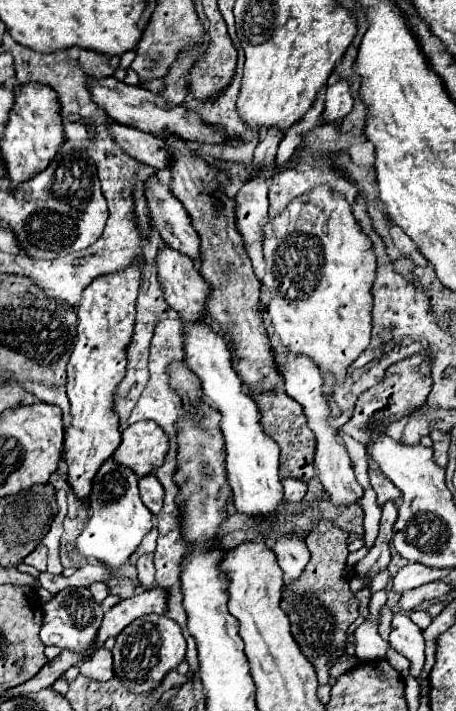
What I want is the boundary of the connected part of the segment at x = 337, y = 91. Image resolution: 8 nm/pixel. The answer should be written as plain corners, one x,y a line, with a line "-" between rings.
337,82
335,86
327,88
325,94
325,110
323,122
325,124
339,124
353,108
353,96
347,82

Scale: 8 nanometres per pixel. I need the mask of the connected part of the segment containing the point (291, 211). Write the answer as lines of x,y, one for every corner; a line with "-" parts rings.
321,186
293,200
277,218
265,224
263,254
267,270
261,282
271,292
267,314
273,322
273,330
289,348
289,352
305,354
319,366
325,382
323,394
331,396
333,388
345,382
347,368
359,358
361,352
367,350
371,342
371,290
377,276
371,240
361,232
347,200
341,194

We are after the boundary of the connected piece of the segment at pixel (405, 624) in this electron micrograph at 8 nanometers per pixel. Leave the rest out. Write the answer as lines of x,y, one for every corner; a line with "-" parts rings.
403,614
393,616
391,628
393,630
391,630
389,642
391,642
393,650
397,650
399,654
403,654
405,658
411,660
411,676
417,678
425,664
423,630
415,622
411,622
409,616
403,616

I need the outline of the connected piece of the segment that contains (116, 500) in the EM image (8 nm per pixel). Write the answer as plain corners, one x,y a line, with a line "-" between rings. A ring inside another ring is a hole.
107,460
99,468
97,476
93,478
93,490
89,496
91,516
83,532
75,540
75,546
81,556
85,556
87,560
95,558
97,562
111,570
119,570
127,564
129,554
135,552
135,548
153,528
153,514
141,502
137,482
139,476
127,466
117,464
115,460

